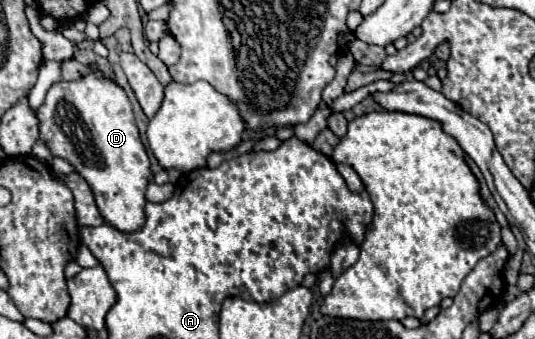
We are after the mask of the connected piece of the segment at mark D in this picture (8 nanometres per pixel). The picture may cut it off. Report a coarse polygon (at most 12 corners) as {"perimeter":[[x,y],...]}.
{"perimeter":[[53,84],[39,138],[103,220],[145,224],[151,170],[123,88]]}

